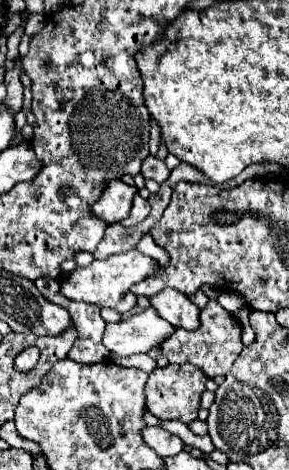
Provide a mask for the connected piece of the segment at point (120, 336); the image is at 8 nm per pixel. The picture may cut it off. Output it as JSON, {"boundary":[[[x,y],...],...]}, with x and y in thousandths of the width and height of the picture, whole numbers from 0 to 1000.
{"boundary":[[[505,655],[484,668],[415,681],[401,689],[367,689],[353,732],[401,757],[512,753],[581,723],[609,698],[574,685],[533,655]]]}

